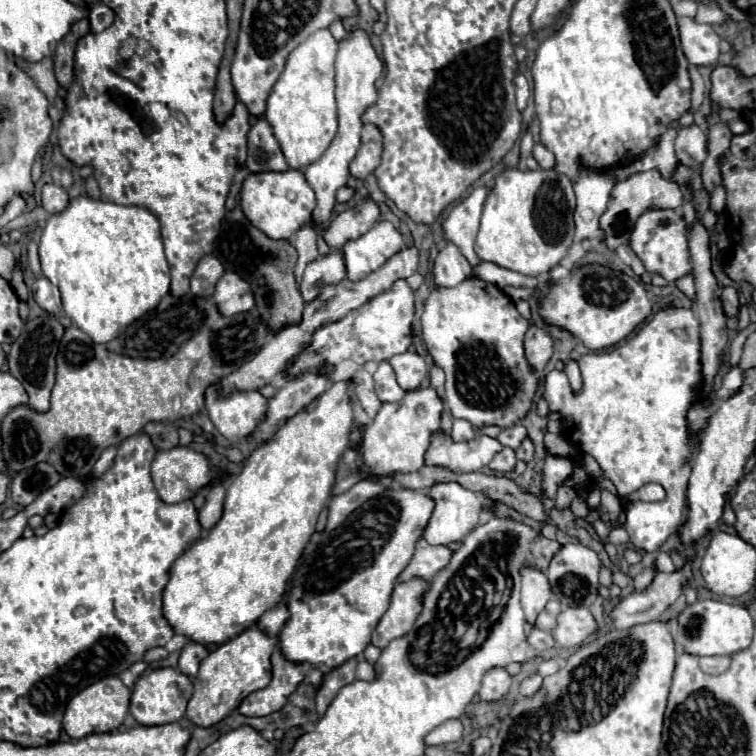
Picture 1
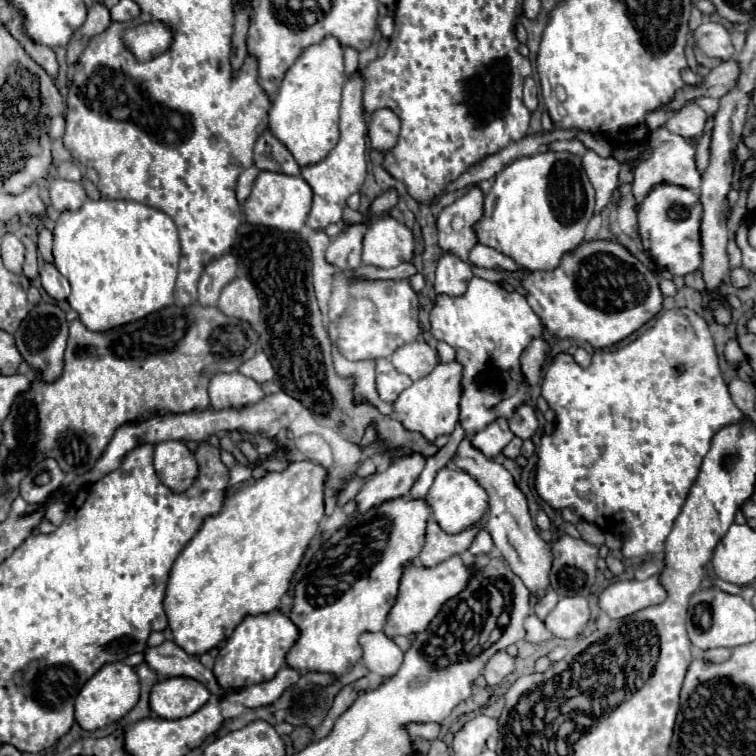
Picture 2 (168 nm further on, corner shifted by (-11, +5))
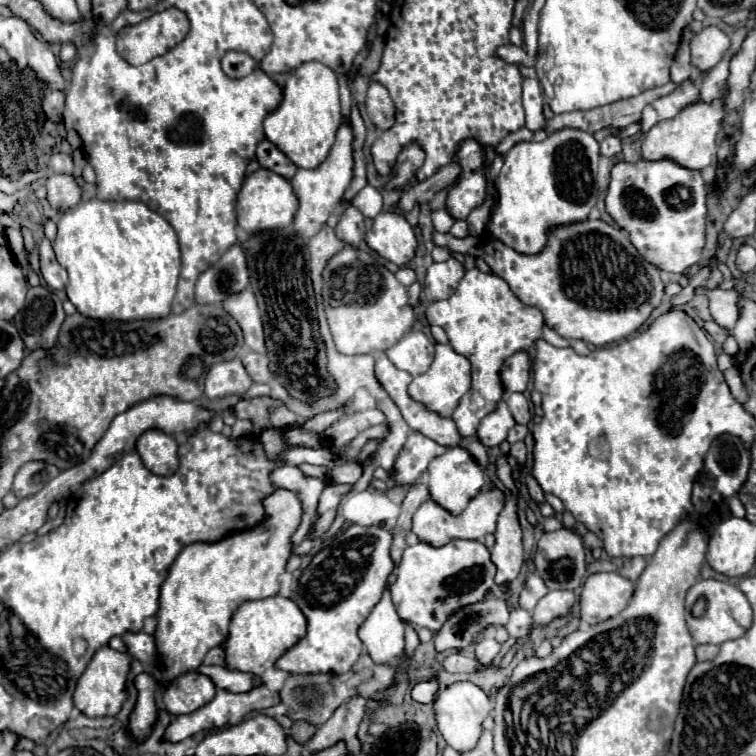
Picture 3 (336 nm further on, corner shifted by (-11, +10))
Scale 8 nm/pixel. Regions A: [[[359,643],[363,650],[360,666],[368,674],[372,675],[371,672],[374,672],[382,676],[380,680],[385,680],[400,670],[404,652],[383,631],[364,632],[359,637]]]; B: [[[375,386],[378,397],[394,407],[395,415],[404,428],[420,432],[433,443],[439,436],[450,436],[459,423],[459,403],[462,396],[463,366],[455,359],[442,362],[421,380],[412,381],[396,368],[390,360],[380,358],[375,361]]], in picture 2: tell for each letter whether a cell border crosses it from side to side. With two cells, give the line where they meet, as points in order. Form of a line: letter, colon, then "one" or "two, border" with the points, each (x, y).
A: one
B: two, border (413, 381), (397, 396), (393, 404)

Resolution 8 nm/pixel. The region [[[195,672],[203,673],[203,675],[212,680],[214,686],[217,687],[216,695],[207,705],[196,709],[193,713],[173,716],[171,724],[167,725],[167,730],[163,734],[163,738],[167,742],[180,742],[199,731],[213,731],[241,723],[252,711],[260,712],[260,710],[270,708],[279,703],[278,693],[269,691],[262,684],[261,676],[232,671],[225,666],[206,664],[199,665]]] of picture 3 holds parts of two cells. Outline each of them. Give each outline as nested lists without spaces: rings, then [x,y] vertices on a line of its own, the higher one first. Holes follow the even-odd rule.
[[[201,664],[195,672],[203,673],[212,680],[217,689],[229,691],[229,693],[248,693],[262,684],[261,676],[232,671],[225,666]]]
[[[263,684],[257,685],[248,693],[229,693],[222,689],[217,689],[216,695],[207,705],[196,709],[193,713],[173,716],[171,724],[167,725],[167,730],[163,734],[164,740],[175,743],[180,742],[186,737],[190,737],[199,731],[213,731],[223,729],[223,727],[241,723],[248,717],[252,711],[258,711],[270,708],[279,703],[279,695],[277,692],[269,691]]]

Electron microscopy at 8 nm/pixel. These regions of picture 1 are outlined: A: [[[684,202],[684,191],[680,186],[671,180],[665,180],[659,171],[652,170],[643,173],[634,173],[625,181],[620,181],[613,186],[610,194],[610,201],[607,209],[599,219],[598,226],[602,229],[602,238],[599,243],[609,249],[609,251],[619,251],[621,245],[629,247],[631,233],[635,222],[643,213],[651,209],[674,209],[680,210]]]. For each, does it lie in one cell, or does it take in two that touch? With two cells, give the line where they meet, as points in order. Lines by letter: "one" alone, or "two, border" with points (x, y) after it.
A: one

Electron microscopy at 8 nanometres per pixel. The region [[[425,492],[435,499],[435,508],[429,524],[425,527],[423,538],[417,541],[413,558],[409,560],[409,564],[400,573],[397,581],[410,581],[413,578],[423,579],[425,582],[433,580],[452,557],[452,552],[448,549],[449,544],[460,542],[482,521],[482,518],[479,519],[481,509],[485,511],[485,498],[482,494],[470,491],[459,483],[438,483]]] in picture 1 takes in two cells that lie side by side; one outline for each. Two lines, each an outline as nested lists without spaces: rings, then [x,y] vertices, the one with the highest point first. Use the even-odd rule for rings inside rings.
[[[438,483],[437,486],[430,487],[425,492],[429,497],[435,499],[435,508],[422,538],[429,545],[449,546],[450,543],[460,542],[481,523],[482,518],[479,519],[479,513],[481,513],[481,509],[485,511],[485,498],[482,494],[470,491],[459,483]]]
[[[419,539],[415,546],[413,558],[399,575],[397,581],[410,581],[419,578],[430,582],[437,573],[444,569],[452,557],[452,552],[448,546],[429,545],[425,539]]]

